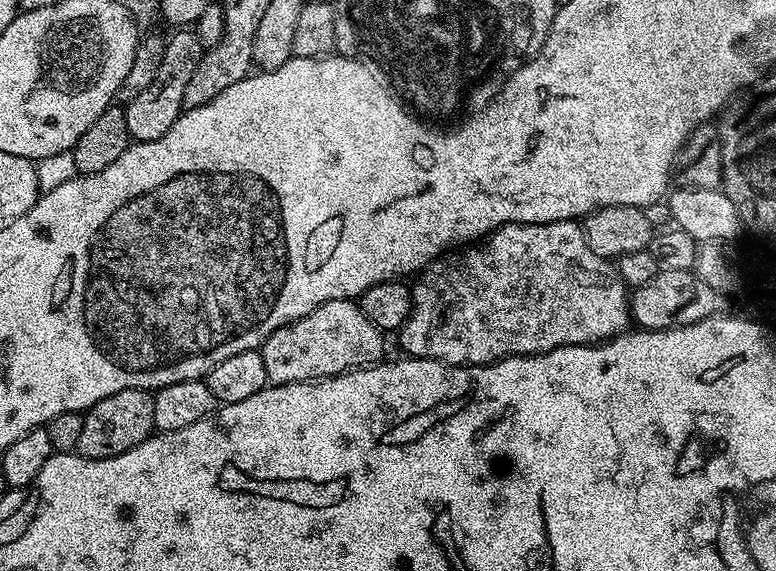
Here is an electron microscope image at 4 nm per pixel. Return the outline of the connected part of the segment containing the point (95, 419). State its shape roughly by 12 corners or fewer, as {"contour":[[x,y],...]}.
{"contour":[[127,388],[83,413],[76,452],[122,454],[154,432],[153,393]]}

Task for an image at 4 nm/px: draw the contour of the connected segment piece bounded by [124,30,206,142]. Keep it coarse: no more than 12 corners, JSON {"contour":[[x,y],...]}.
{"contour":[[195,31],[166,40],[158,74],[124,108],[136,142],[154,142],[185,111],[205,54]]}

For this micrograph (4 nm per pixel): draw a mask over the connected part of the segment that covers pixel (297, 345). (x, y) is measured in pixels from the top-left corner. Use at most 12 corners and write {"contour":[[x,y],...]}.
{"contour":[[356,300],[274,330],[258,350],[269,385],[377,363],[385,333]]}

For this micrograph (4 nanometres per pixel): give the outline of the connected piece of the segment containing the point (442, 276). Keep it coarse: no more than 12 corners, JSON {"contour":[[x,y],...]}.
{"contour":[[576,220],[432,261],[398,329],[467,366],[599,344],[630,292]]}

